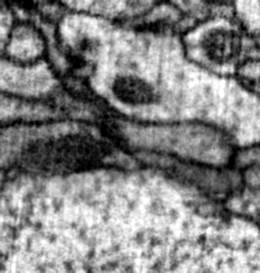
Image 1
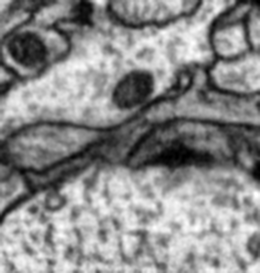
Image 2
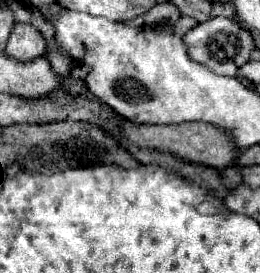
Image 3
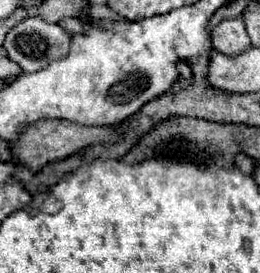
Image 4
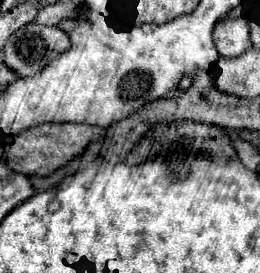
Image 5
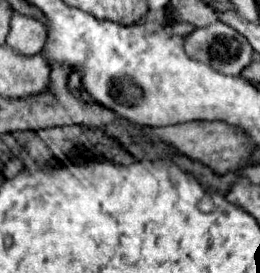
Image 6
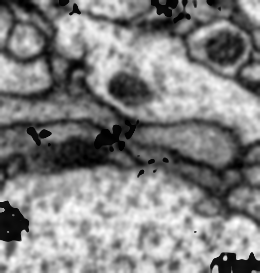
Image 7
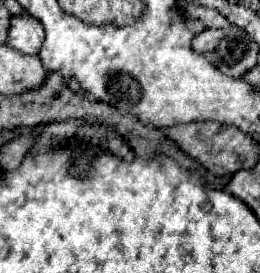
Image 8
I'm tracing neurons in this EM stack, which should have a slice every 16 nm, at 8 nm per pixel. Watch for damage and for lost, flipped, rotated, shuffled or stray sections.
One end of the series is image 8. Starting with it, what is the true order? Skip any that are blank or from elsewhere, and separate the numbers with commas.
8, 5, 2, 6, 4, 7, 3, 1

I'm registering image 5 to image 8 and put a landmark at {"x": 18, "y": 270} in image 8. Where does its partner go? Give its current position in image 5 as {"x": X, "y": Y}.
{"x": 242, "y": 266}

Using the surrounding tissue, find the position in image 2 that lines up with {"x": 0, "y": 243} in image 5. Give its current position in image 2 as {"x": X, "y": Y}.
{"x": 1, "y": 239}

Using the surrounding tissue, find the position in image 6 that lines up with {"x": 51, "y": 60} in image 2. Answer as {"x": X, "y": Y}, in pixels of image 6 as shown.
{"x": 204, "y": 60}

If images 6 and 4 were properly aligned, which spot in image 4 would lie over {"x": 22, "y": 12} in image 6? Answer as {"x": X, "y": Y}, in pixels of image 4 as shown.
{"x": 233, "y": 14}

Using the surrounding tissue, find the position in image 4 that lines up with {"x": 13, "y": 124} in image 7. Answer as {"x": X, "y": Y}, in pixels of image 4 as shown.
{"x": 246, "y": 123}

